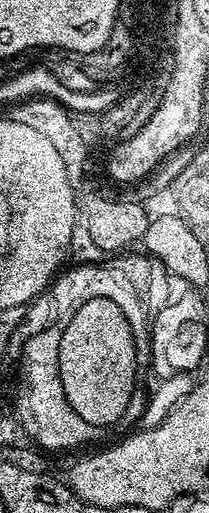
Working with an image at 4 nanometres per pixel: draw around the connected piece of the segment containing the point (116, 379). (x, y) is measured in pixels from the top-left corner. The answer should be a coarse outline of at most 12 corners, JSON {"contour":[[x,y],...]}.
{"contour":[[83,302],[57,351],[64,405],[115,425],[139,380],[127,316]]}

